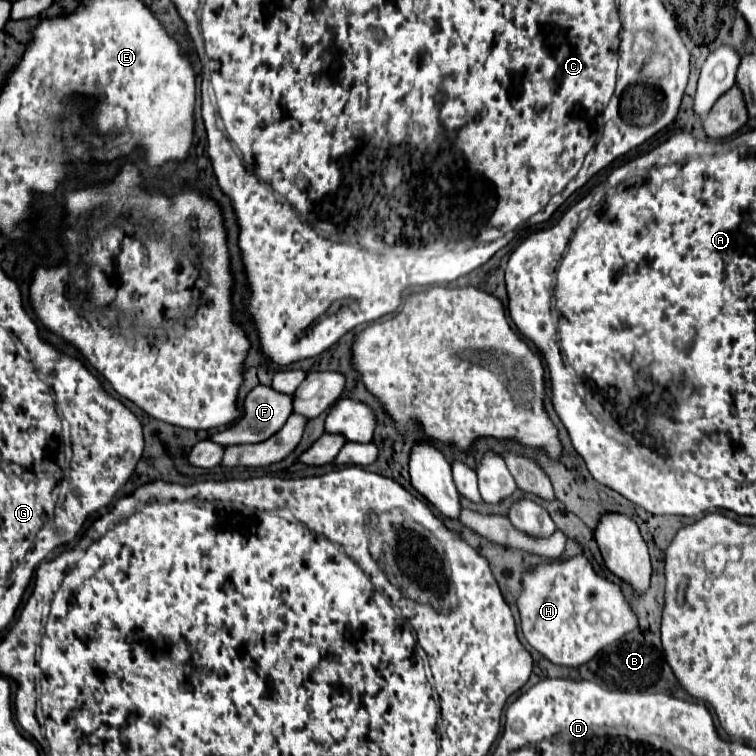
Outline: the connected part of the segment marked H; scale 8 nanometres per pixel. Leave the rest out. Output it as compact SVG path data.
M584 555L566 561L546 561L534 569L524 569L520 583L522 589L516 605L520 611L522 635L530 647L554 665L578 669L594 659L602 647L638 627L638 615L624 597L622 587L600 577Z

